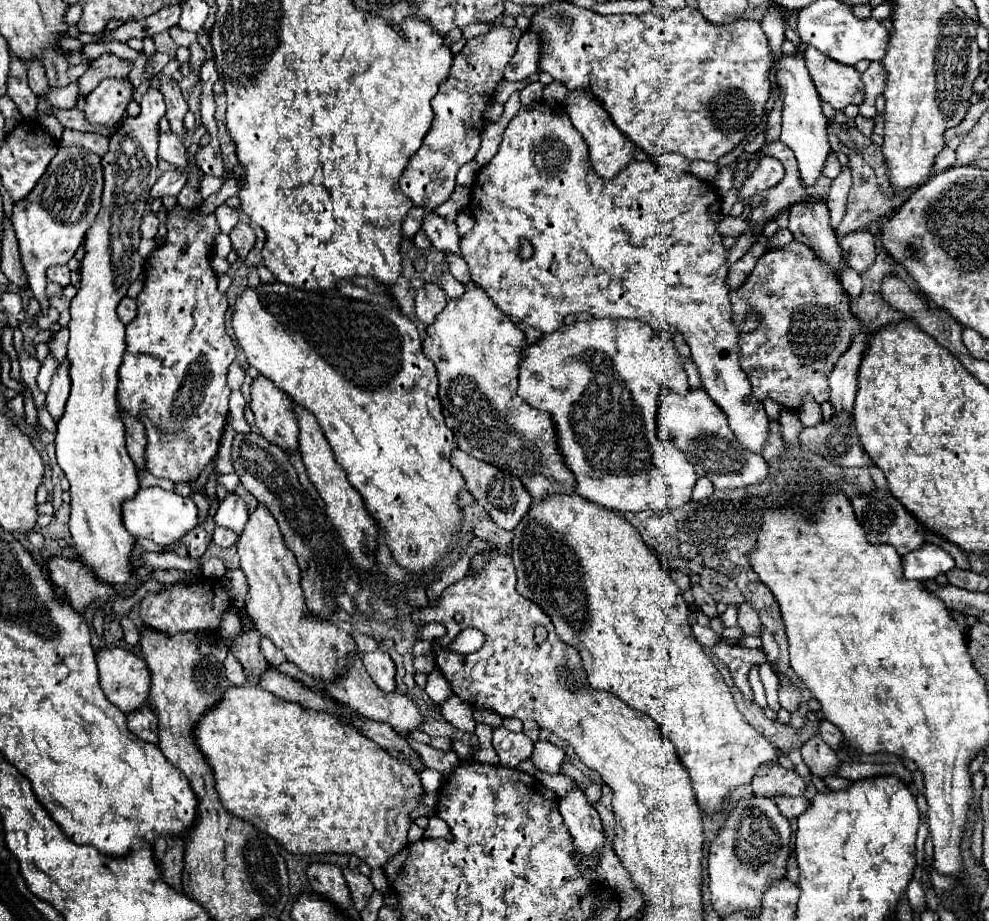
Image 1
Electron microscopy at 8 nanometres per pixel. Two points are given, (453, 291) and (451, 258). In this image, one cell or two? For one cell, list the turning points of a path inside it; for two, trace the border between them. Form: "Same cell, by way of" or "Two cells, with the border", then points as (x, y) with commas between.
Two cells, with the border (448, 271), (458, 281), (460, 281), (460, 283), (464, 284)

